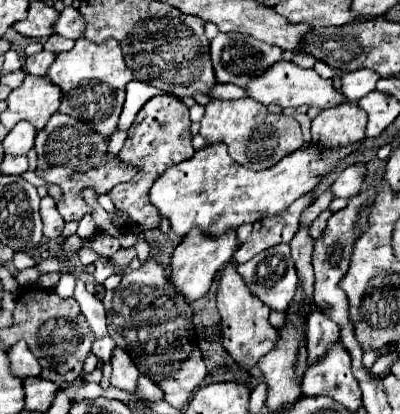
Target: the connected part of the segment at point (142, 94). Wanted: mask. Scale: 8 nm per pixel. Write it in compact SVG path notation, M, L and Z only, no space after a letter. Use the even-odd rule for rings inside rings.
M132 80L128 86L126 86L126 104L124 104L124 110L122 110L122 116L120 116L120 122L118 122L118 130L128 130L136 118L136 114L140 112L140 108L154 96L158 94L166 94L150 84L144 84L144 82L138 82L138 80Z

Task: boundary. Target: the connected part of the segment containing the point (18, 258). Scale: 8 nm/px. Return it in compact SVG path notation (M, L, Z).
M16 252L16 256L14 256L14 266L18 268L18 270L24 270L24 268L30 268L30 266L36 266L36 260L30 256L30 254L26 254L26 252Z

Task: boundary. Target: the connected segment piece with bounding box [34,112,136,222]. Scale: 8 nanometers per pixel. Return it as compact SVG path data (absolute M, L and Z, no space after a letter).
M56 112L48 124L36 136L36 152L38 152L38 168L36 174L46 180L46 184L56 184L62 190L62 198L58 200L58 212L66 222L82 220L84 214L92 214L92 208L82 200L82 190L92 188L96 194L106 194L114 188L114 184L128 182L136 174L136 168L128 168L128 164L120 164L118 156L108 154L108 136L94 132L82 120Z

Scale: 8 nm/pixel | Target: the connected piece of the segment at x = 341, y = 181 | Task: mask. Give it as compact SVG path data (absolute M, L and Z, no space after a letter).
M366 164L348 166L338 176L338 180L332 184L330 190L334 192L336 198L352 198L352 196L356 196L362 190L366 176L368 176L368 166Z

